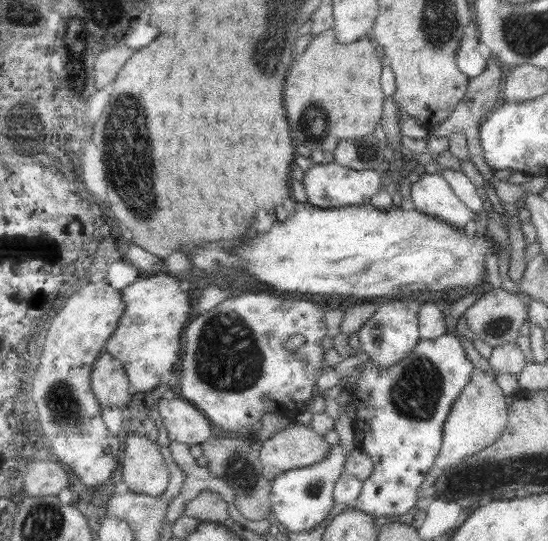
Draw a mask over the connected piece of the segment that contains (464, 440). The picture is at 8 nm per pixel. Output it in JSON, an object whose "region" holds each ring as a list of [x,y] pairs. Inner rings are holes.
{"region":[[[475,367],[466,387],[463,387],[454,403],[451,403],[450,413],[443,425],[441,450],[434,461],[437,473],[492,445],[505,430],[508,423],[508,405],[495,378],[494,374]]]}

